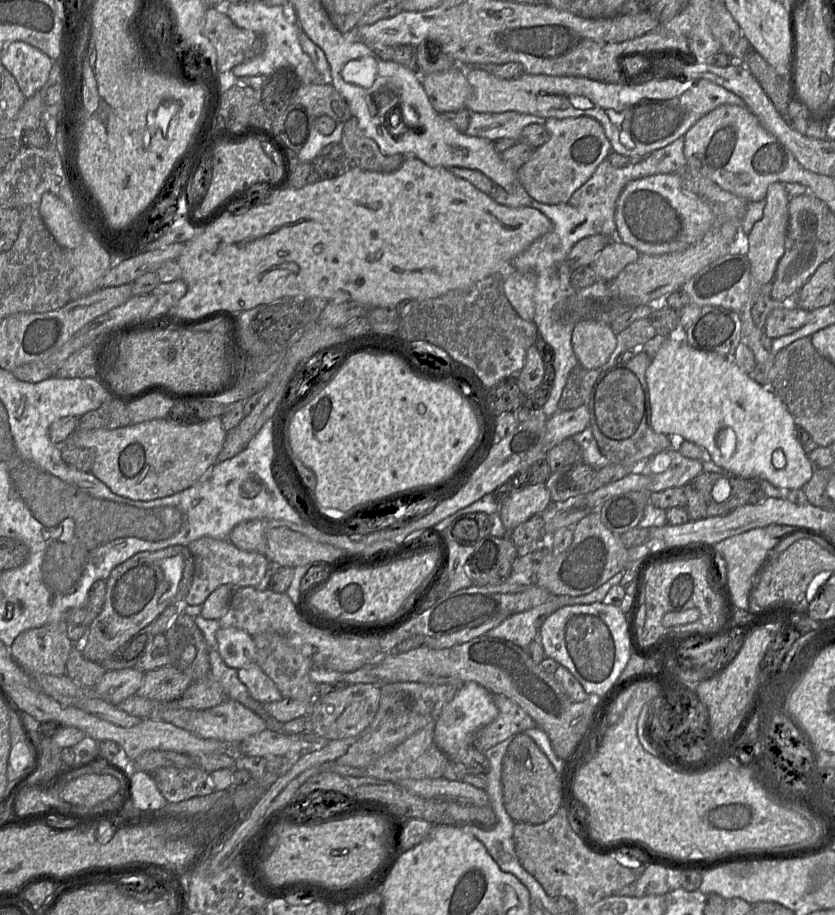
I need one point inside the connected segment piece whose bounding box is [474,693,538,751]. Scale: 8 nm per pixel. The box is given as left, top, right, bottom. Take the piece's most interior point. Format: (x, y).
(512, 719)

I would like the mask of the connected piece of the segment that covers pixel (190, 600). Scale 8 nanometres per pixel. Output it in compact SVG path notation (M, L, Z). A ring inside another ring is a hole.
M204 536L192 541L187 547L194 557L195 568L190 588L184 598L184 604L202 605L207 597L222 585L255 587L263 579L270 564L264 554L241 550L228 539Z

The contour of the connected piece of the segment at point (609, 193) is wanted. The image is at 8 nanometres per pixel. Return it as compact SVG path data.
M680 137L671 144L655 150L648 154L641 162L638 164L626 166L623 168L613 167L608 160L604 160L595 170L590 179L584 183L579 189L577 189L571 198L564 203L549 205L536 201L530 197L524 188L519 183L519 180L516 181L515 187L511 191L507 191L502 187L496 187L496 192L491 196L497 203L516 208L516 207L530 207L536 209L543 213L552 223L552 229L546 234L542 235L536 241L534 241L528 248L526 248L521 254L516 256L512 260L512 267L516 271L520 272L530 272L533 273L536 277L536 287L534 292L534 304L535 304L535 315L533 322L535 323L539 337L541 337L547 344L549 344L554 351L554 382L550 391L550 396L544 406L541 408L541 412L550 417L558 411L558 403L565 387L567 377L571 370L577 365L578 360L572 349L572 326L567 326L565 323L561 322L555 313L555 306L562 300L568 298L576 292L576 290L571 286L570 276L572 270L566 264L565 260L569 254L572 247L581 239L592 236L592 234L602 233L607 236L611 236L615 241L621 241L617 239L617 230L615 224L615 207L616 202L625 188L625 186L634 180L638 180L644 177L658 175L658 174L678 174L680 171L685 168L687 165L685 156L684 156L684 138Z

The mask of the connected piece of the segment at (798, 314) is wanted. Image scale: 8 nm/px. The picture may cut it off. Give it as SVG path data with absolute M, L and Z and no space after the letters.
M777 307L767 317L764 334L772 339L791 334L810 319L810 311L801 308Z

